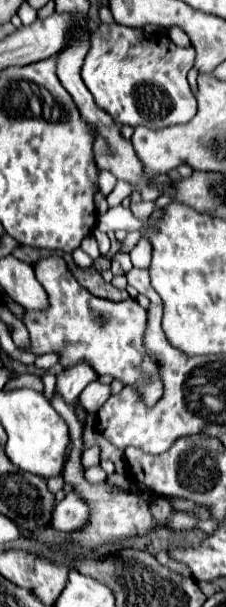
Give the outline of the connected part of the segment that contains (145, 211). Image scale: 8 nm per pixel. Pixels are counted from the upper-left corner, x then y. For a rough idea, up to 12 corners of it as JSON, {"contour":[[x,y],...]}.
{"contour":[[154,201],[132,203],[136,217],[148,217],[154,211]]}

